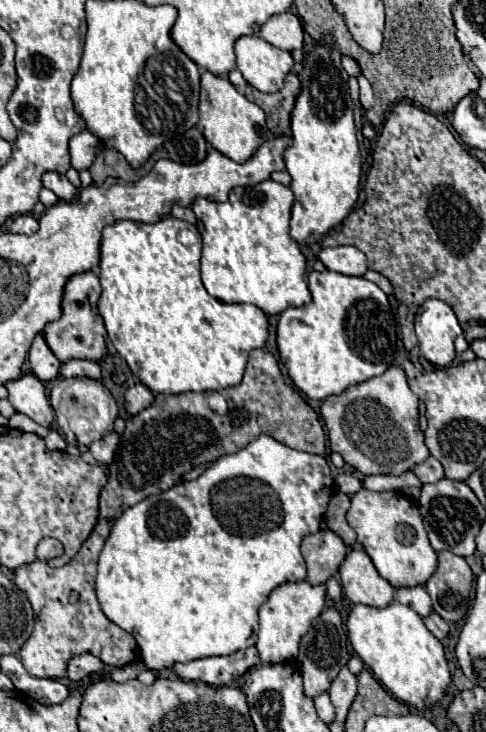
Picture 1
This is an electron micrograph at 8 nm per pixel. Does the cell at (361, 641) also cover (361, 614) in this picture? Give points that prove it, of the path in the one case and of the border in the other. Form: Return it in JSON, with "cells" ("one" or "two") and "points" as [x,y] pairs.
{"cells":"one","points":[[360,628]]}

